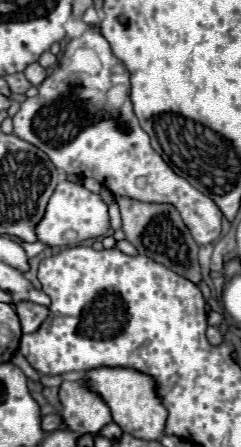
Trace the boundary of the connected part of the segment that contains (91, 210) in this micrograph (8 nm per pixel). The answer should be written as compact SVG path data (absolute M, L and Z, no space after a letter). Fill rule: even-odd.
M66 180L56 186L46 206L46 212L42 220L36 224L34 232L38 240L50 248L68 248L68 246L78 246L84 240L104 236L108 228L110 228L108 206L102 202L102 198L98 194L88 192L82 184Z

